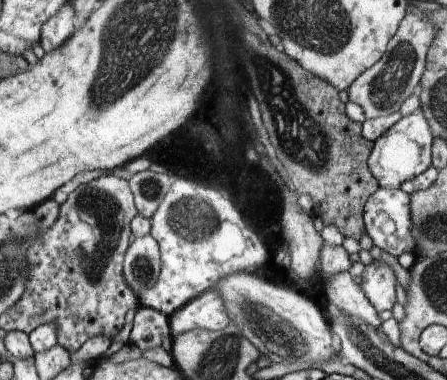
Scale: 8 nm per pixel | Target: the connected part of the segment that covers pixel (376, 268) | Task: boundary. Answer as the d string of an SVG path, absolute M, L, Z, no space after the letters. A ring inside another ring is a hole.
M374 261L365 267L361 287L374 308L380 312L396 305L396 275L390 265Z

